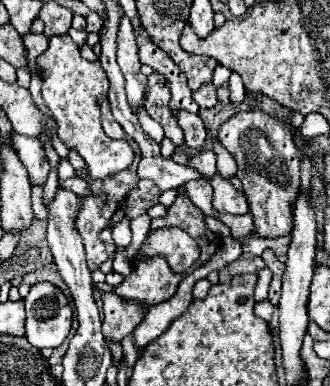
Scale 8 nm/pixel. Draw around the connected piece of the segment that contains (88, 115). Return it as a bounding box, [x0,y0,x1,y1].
[36,35,134,179]

